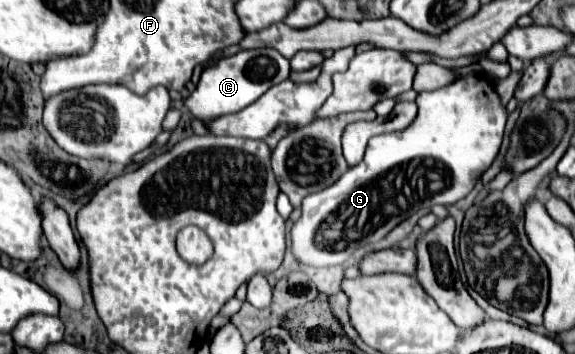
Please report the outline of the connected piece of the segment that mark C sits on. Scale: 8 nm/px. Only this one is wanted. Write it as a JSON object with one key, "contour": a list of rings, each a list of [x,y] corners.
{"contour":[[[271,48],[241,50],[241,52],[237,52],[229,58],[223,58],[219,62],[215,62],[213,66],[205,68],[197,88],[185,100],[185,106],[197,120],[201,120],[203,124],[209,124],[215,118],[239,112],[245,106],[253,104],[271,86],[289,78],[289,72],[291,72],[289,70],[289,60],[285,60],[277,50],[271,50]]]}

